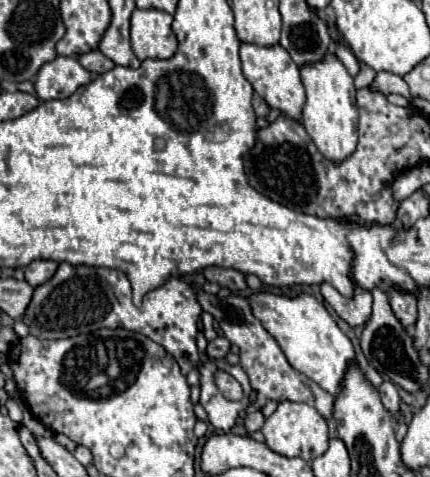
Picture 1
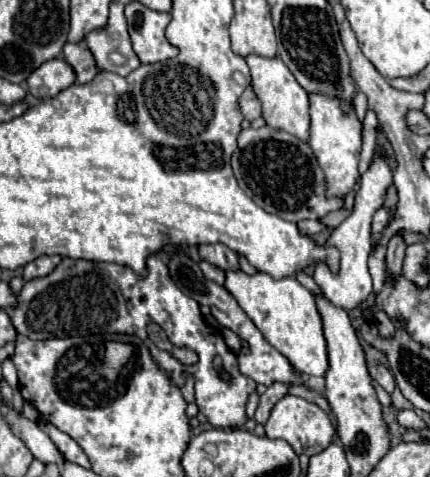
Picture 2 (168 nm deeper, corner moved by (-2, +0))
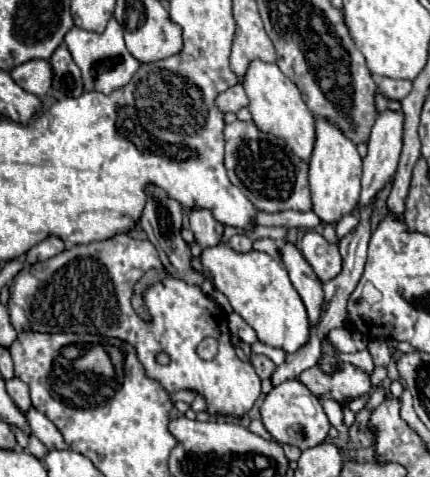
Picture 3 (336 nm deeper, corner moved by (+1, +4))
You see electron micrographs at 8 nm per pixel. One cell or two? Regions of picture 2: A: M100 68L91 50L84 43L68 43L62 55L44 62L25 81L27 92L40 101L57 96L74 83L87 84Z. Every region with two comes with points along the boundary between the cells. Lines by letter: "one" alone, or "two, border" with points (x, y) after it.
A: two, border (61, 55), (74, 71), (76, 82)

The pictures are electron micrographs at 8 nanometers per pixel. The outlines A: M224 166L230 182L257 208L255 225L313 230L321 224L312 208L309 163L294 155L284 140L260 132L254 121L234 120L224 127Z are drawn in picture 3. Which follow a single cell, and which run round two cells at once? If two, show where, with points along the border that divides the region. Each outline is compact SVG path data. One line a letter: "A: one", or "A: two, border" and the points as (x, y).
A: two, border (311, 209), (308, 211), (291, 209), (272, 212), (257, 211)

